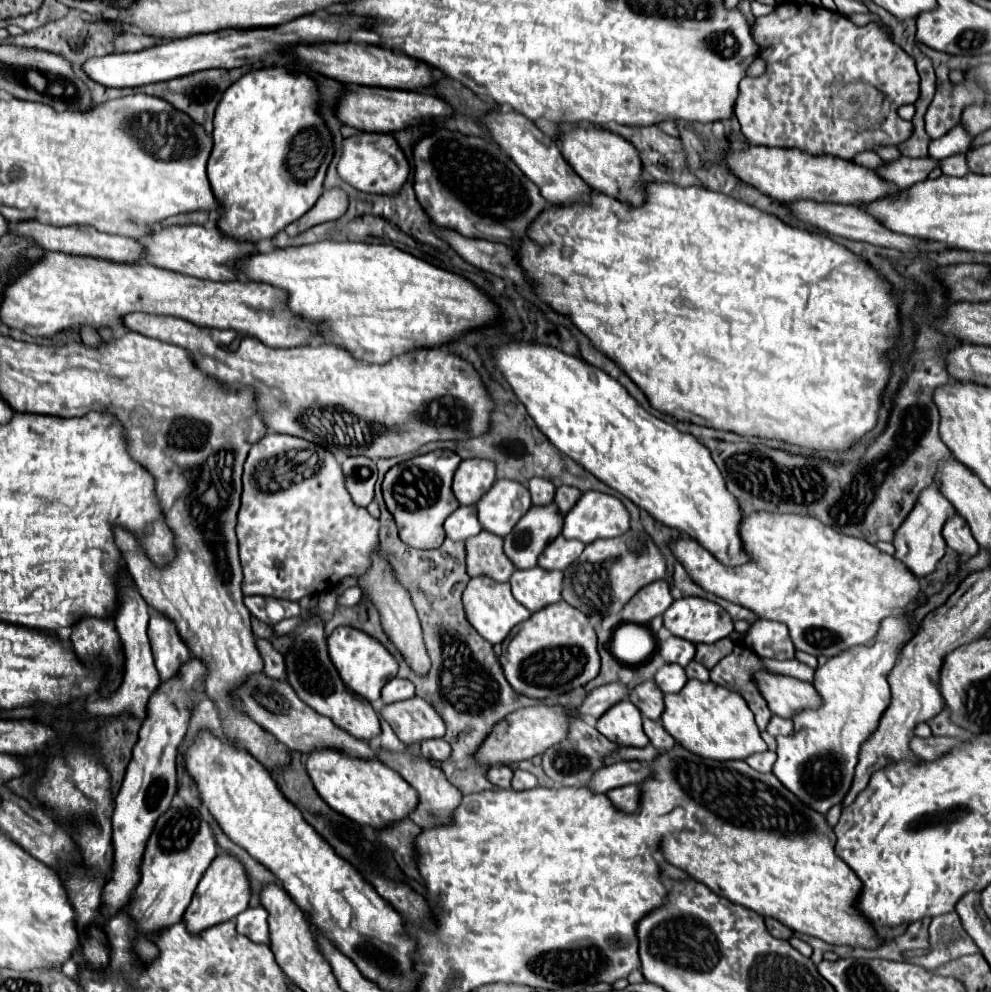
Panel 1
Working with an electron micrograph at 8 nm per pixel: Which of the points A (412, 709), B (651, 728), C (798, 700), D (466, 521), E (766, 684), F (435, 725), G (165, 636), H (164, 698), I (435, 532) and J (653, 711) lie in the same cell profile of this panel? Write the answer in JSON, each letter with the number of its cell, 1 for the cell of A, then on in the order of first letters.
{"A":1,"B":2,"C":3,"D":4,"E":3,"F":1,"G":5,"H":6,"I":7,"J":8}

